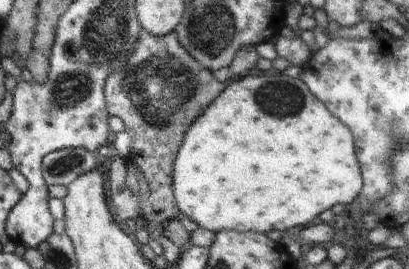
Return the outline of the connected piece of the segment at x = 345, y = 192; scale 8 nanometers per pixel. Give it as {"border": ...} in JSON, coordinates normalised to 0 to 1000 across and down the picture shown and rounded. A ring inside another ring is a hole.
{"border":[[[667,260],[643,268],[641,279],[601,275],[592,286],[565,294],[535,361],[528,361],[528,372],[506,405],[499,405],[499,416],[487,435],[479,435],[477,457],[457,480],[421,621],[425,621],[421,628],[421,717],[425,717],[438,792],[447,792],[455,814],[465,814],[479,836],[489,836],[496,851],[523,859],[523,866],[543,862],[545,855],[655,866],[665,851],[704,859],[714,844],[743,844],[763,814],[773,814],[787,784],[812,777],[822,755],[851,773],[866,740],[878,732],[878,717],[888,703],[888,647],[868,572],[868,513],[858,480],[851,480],[851,468],[841,465],[839,450],[831,450],[753,331],[738,294],[711,290],[689,268]]]}

